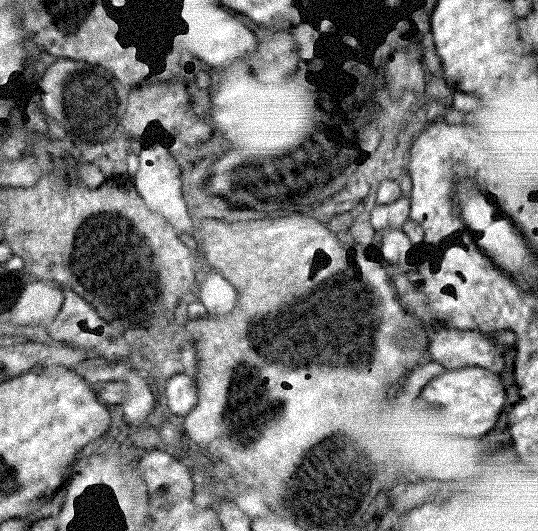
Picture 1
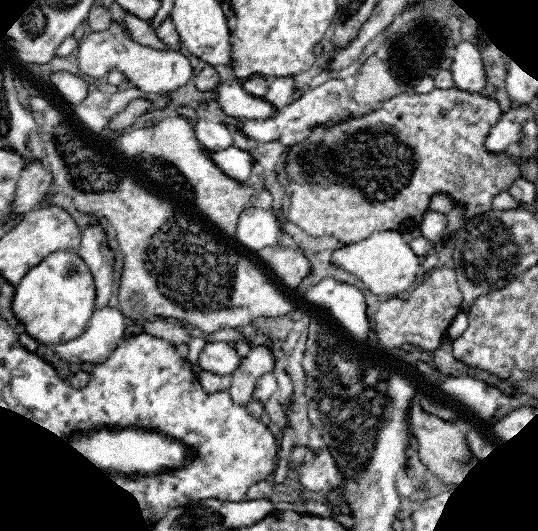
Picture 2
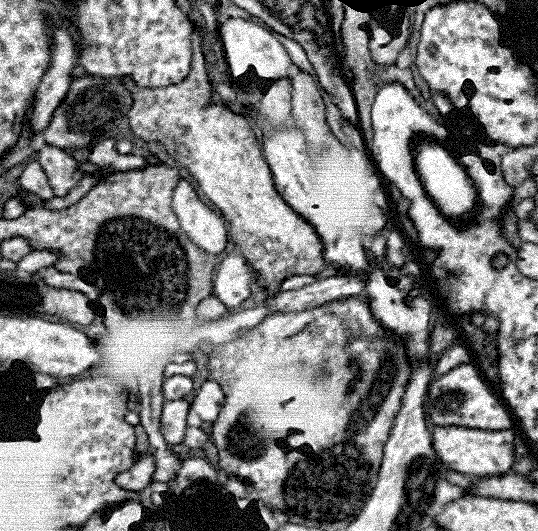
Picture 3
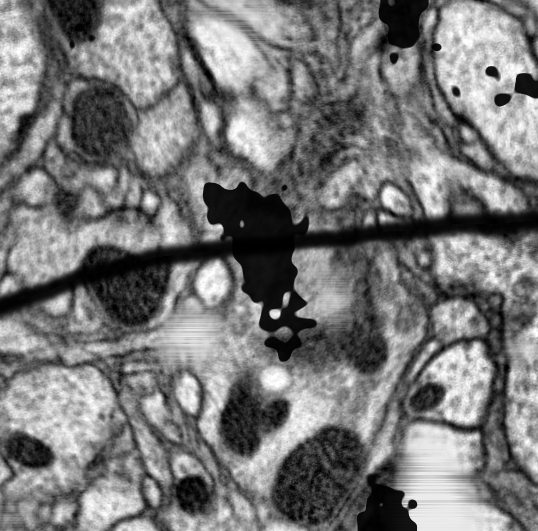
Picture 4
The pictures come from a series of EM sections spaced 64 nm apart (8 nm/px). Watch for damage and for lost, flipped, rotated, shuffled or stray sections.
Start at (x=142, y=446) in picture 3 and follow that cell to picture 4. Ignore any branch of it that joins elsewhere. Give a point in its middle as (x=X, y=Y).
(x=124, y=442)

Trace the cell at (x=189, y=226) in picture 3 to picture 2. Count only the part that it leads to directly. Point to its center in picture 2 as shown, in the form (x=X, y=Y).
(x=384, y=262)

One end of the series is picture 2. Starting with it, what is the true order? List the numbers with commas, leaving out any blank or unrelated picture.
2, 1, 4, 3

